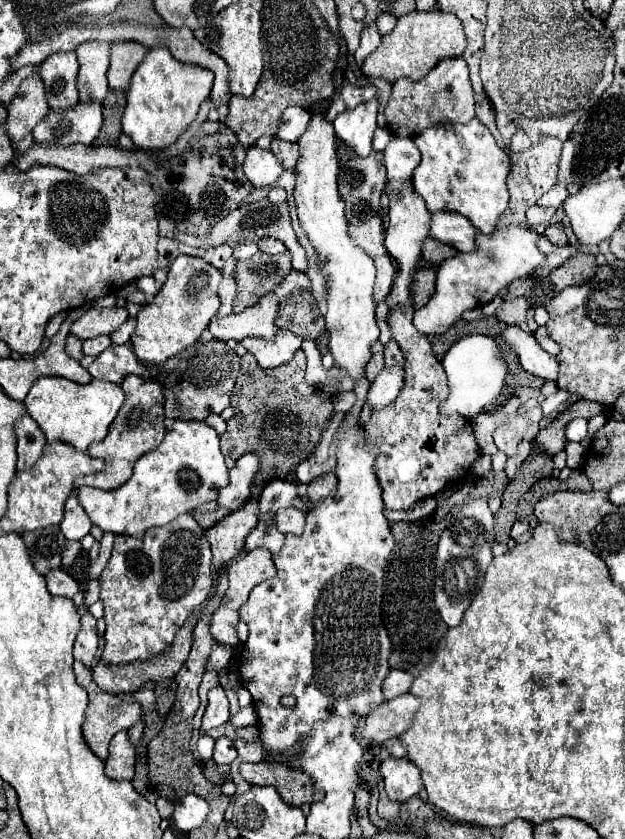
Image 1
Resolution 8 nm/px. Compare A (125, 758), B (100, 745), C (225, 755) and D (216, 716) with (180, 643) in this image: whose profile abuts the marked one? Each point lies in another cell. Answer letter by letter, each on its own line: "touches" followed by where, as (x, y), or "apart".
A: apart
B: touches (100, 687)
C: apart
D: apart

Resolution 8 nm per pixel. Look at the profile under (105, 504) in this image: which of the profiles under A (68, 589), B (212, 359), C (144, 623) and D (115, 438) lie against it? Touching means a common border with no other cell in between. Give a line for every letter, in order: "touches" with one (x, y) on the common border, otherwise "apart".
A: apart
B: touches (189, 419)
C: touches (152, 527)
D: touches (131, 474)

